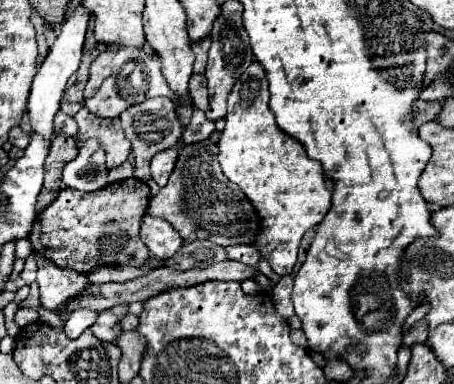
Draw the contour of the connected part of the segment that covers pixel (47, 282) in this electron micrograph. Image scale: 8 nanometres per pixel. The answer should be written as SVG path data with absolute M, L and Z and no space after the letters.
M33 253L39 271L37 271L37 285L41 291L41 307L47 311L59 311L61 305L67 305L75 297L79 297L87 285L87 275L71 269L55 267L53 261Z

